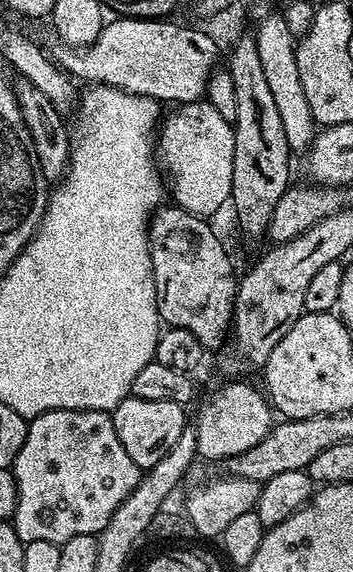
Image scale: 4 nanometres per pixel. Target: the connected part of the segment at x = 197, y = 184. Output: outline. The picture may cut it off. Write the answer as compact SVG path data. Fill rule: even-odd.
M206 99L191 101L188 105L180 105L172 110L167 118L162 118L157 129L157 161L162 172L169 178L170 188L171 185L175 188L174 200L179 208L194 213L197 217L206 218L207 213L217 212L231 200L235 131L232 122L227 121L225 115L218 113L217 107L213 107Z

